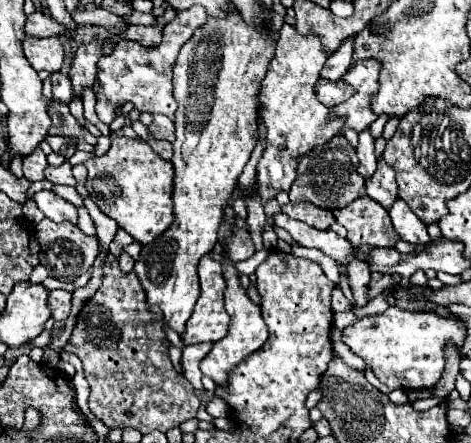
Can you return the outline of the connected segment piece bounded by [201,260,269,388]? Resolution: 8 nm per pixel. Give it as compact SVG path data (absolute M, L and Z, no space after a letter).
M229 260L223 262L223 274L225 274L225 280L227 280L225 310L231 316L231 326L229 326L227 336L221 338L221 340L217 340L217 344L213 344L213 350L209 352L209 356L205 356L205 360L201 360L201 372L205 376L209 376L217 386L227 388L231 368L235 368L237 364L241 364L241 360L245 360L249 354L257 352L265 344L269 332L267 332L267 324L265 324L263 316L261 316L259 306L255 306L247 298L245 290L239 286L239 276L237 276L237 272L235 272L235 268L233 268L233 264Z

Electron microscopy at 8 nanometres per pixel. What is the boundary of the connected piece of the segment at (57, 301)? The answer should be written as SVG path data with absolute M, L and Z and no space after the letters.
M51 290L47 304L55 320L65 320L71 310L71 292L69 290Z

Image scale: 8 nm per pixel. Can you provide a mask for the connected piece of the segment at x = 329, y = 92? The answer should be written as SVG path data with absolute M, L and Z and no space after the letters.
M321 78L317 84L315 84L315 92L317 92L317 100L321 104L325 104L327 108L333 108L345 100L349 100L349 96L353 94L353 88L349 88L349 84L345 84L343 80L325 80Z

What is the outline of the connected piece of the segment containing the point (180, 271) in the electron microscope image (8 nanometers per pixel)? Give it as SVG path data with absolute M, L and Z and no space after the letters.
M237 10L229 18L209 18L203 28L199 28L191 40L181 48L173 70L175 100L179 104L175 114L175 142L173 142L173 166L175 166L175 188L173 188L173 224L151 244L141 248L141 256L135 262L135 274L147 294L149 306L161 308L161 320L171 330L183 334L185 324L199 298L199 258L213 250L217 242L217 232L221 220L225 218L225 208L237 186L237 178L243 172L249 156L255 148L257 134L257 84L265 78L267 64L273 58L273 42L277 32L259 32L247 26Z

